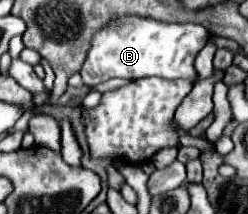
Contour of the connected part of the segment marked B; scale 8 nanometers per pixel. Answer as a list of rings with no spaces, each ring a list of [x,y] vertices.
[[[119,18],[111,22],[103,32],[95,34],[93,46],[81,68],[83,82],[93,88],[109,78],[147,78],[159,76],[165,80],[197,80],[193,60],[205,46],[209,32],[201,24],[165,24],[149,18]]]

